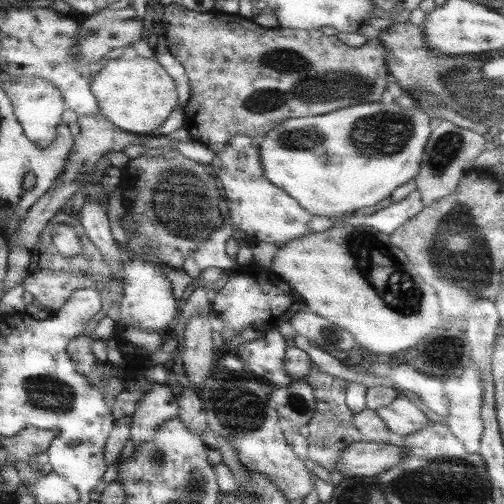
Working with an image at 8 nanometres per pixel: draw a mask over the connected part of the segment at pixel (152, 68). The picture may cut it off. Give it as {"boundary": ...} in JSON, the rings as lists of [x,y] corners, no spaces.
{"boundary":[[[136,55],[129,59],[121,56],[107,60],[91,78],[89,90],[96,100],[98,114],[107,122],[119,130],[141,136],[160,128],[177,104],[175,83],[154,57]]]}

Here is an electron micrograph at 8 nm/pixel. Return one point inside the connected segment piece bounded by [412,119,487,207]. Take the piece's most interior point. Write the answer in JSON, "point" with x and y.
{"point":[449,151]}

